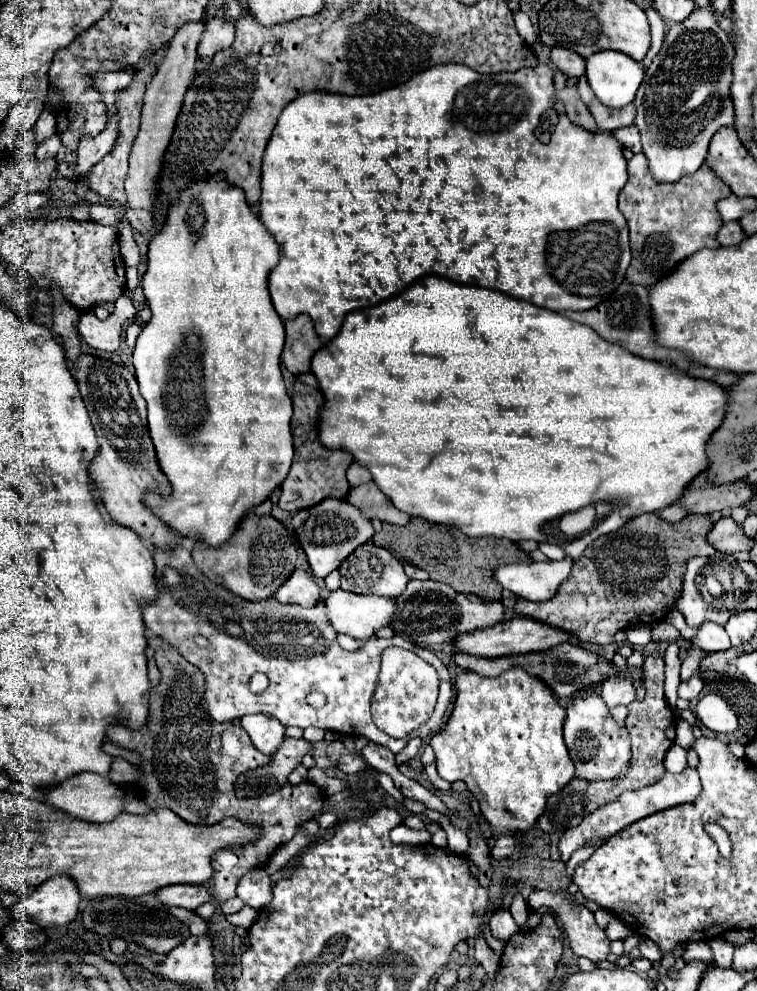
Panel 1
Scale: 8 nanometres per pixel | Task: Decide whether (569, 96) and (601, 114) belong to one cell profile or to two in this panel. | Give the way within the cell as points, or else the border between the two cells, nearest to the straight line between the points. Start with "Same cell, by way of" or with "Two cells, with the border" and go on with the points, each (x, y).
Two cells, with the border (576, 85), (581, 99), (585, 102), (593, 119), (596, 121), (598, 130)

